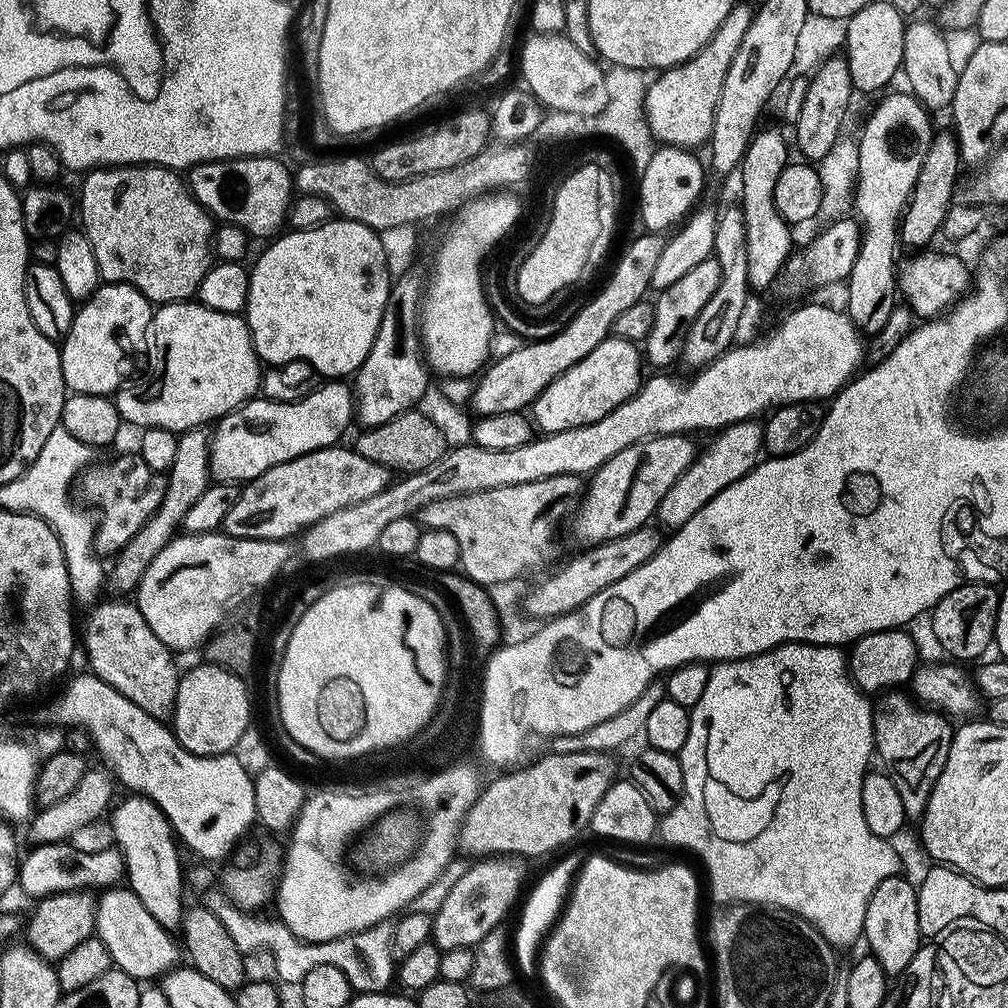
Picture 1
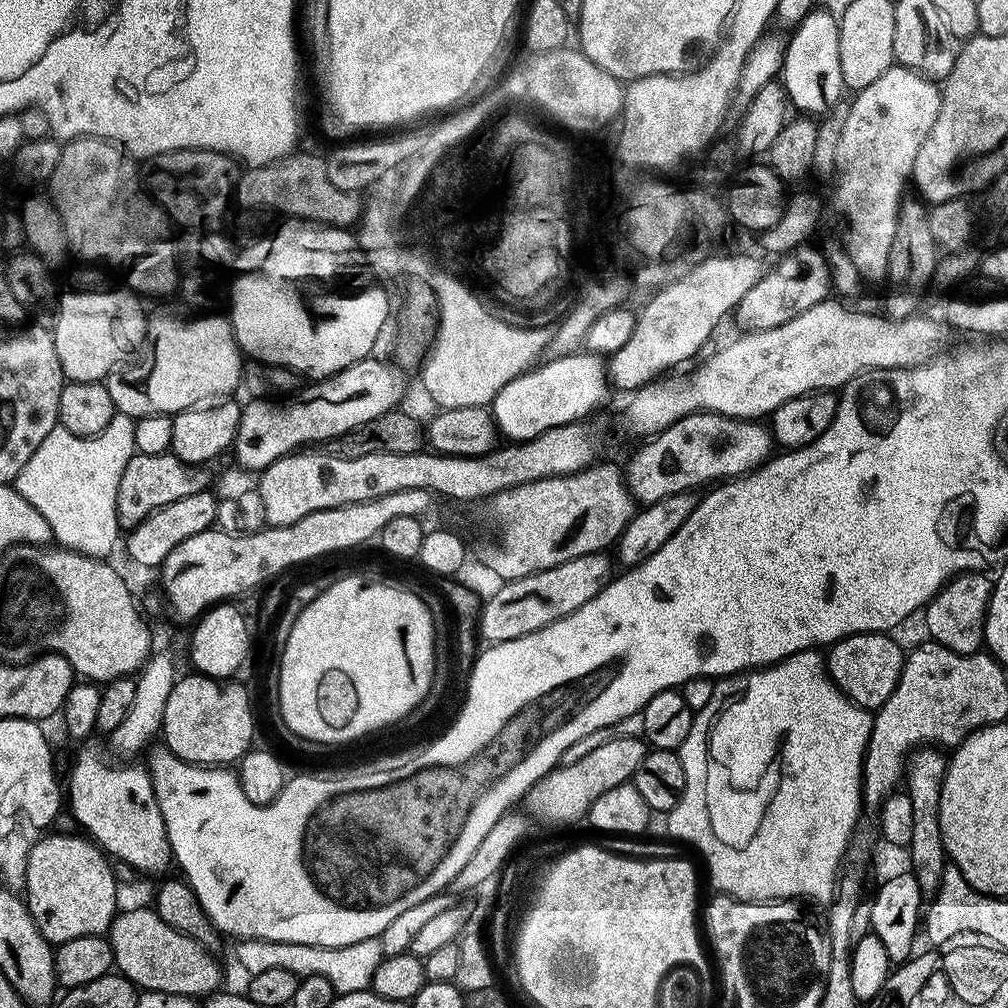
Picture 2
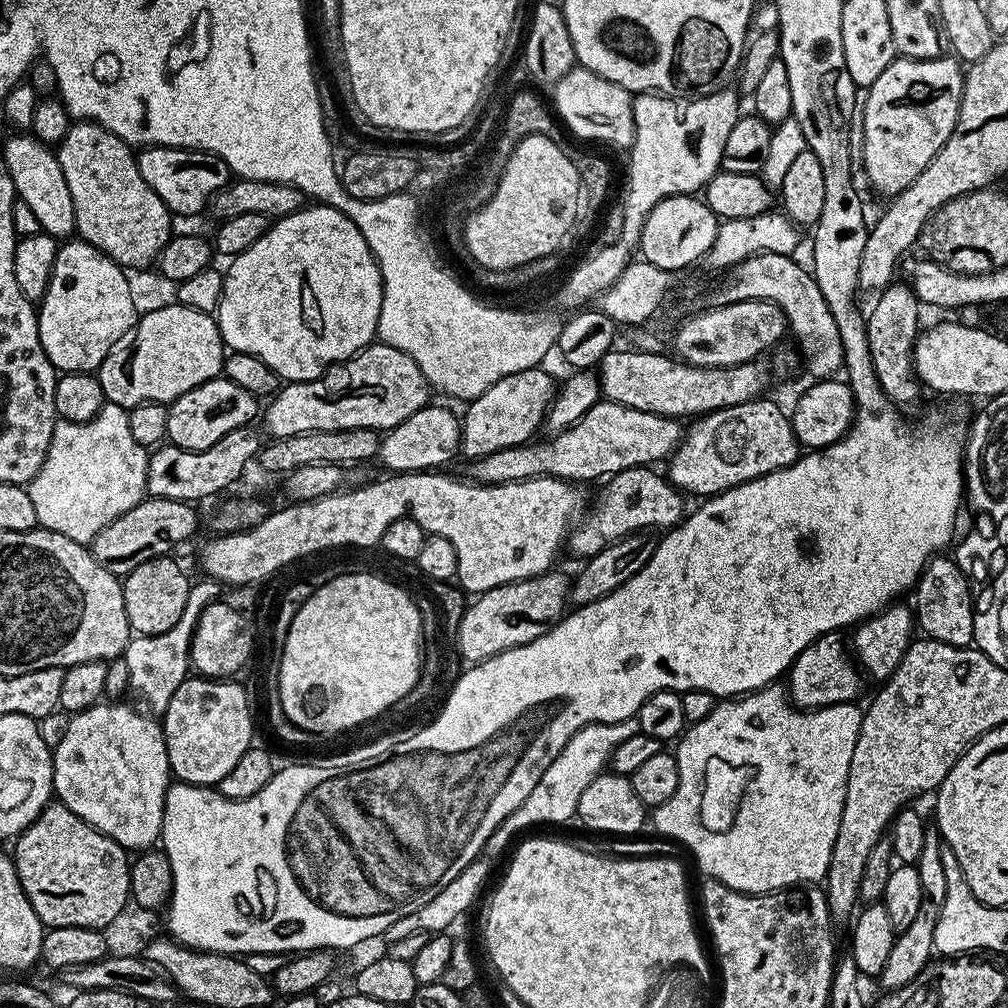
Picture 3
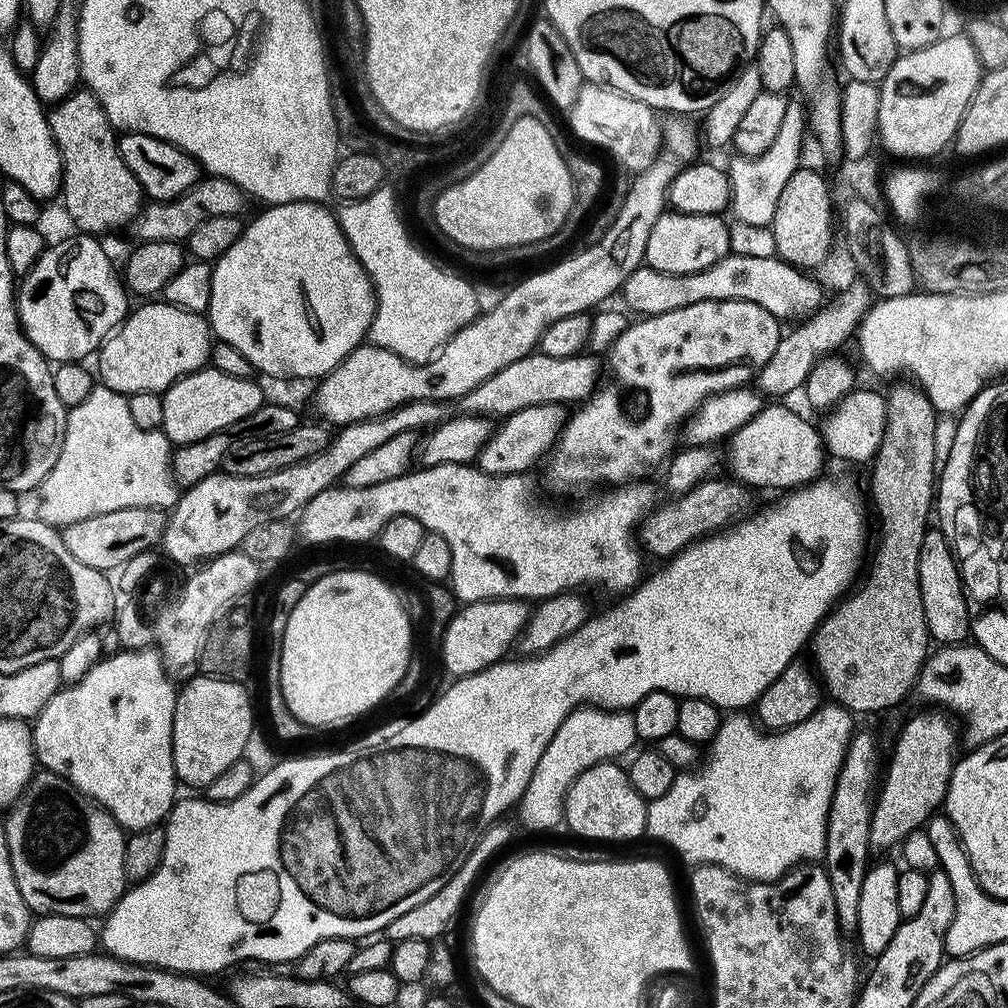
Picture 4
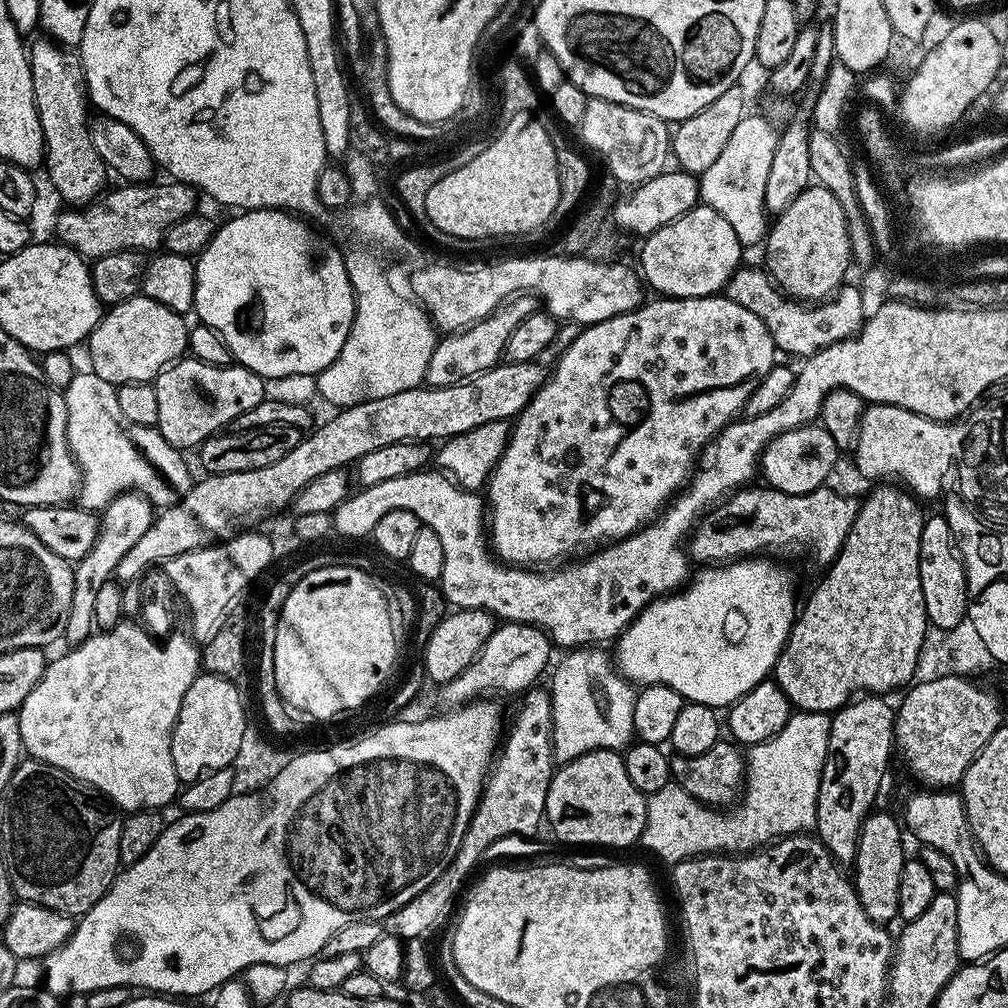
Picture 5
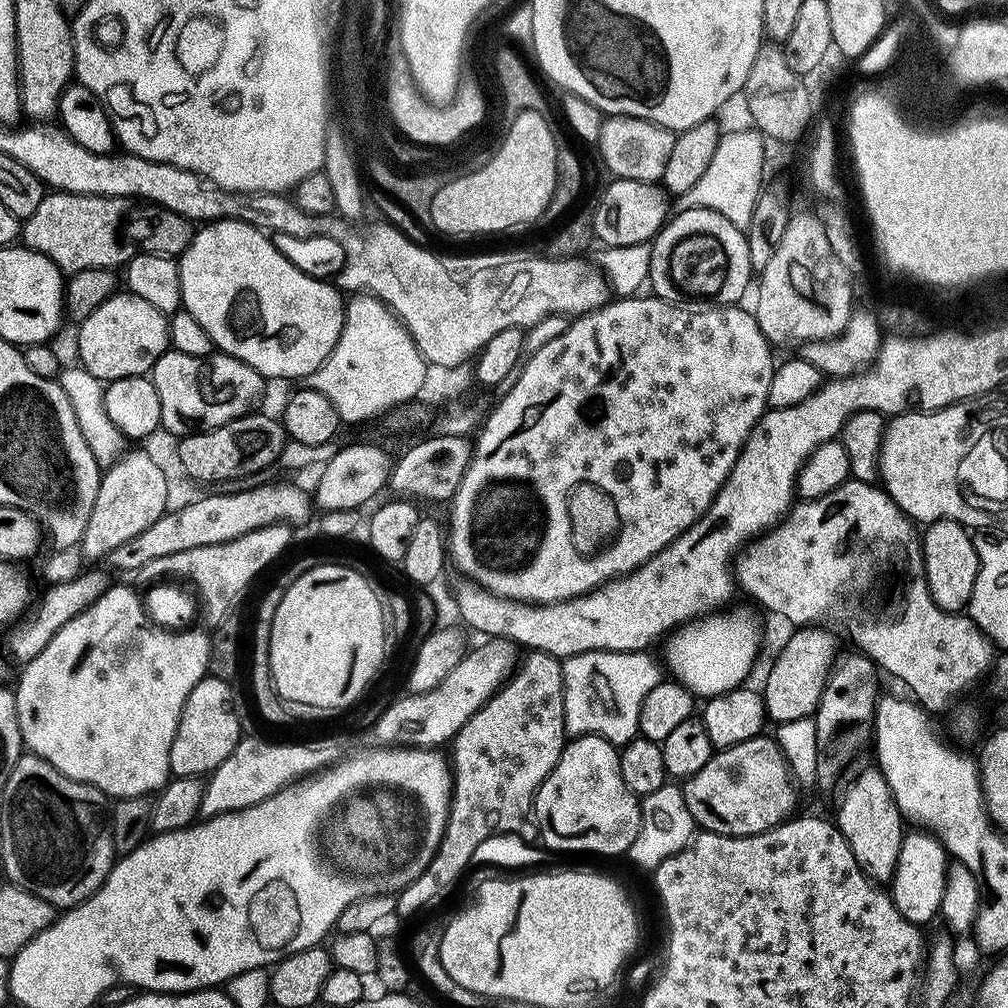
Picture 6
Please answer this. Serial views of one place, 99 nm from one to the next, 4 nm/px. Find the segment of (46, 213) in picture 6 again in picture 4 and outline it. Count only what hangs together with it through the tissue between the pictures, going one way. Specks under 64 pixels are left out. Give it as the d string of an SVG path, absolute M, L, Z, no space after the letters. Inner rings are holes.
M209 175L178 199L151 201L142 209L138 217L140 237L143 241L172 241L182 242L192 236L194 230L210 217L240 216L248 203L247 193L221 176Z

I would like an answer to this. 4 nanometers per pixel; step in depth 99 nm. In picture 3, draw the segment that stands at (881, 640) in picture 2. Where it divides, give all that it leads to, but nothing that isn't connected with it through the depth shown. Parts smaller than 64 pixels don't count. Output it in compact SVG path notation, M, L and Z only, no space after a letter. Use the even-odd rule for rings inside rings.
M839 631L819 636L814 644L798 654L786 673L786 691L793 704L804 710L825 708L831 704L847 704L855 701L860 692L861 669L850 655L849 649L840 641Z

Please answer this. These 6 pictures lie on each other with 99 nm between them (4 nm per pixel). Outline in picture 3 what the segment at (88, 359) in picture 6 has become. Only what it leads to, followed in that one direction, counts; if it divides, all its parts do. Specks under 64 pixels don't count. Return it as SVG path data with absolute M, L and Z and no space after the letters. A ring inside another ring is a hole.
M176 303L165 309L155 310L139 317L134 328L136 341L132 344L132 361L128 364L128 356L123 347L117 346L101 362L98 379L104 391L105 401L117 404L126 409L133 409L139 404L171 404L182 394L194 390L194 386L202 386L202 382L214 380L224 371L226 345L220 336L220 326L211 312L192 309L188 305Z

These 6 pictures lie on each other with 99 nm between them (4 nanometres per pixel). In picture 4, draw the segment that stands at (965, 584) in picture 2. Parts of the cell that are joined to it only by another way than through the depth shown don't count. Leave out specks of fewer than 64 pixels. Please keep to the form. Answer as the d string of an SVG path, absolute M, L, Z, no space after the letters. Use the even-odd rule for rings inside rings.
M936 526L929 527L922 538L922 550L918 558L918 586L922 586L922 610L926 610L929 637L940 646L965 643L970 636L968 597L960 581L960 568L956 565L952 545Z

